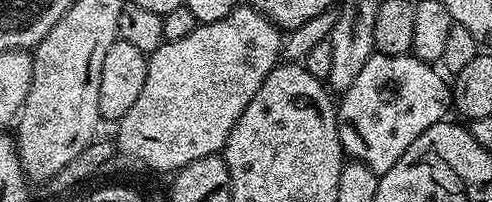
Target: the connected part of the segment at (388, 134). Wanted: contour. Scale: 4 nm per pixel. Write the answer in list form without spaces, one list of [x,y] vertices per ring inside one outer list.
[[[375,52],[368,63],[364,63],[360,75],[356,75],[352,87],[345,89],[341,97],[342,102],[337,102],[336,112],[343,154],[364,163],[379,175],[386,173],[388,167],[392,167],[392,163],[396,163],[396,159],[400,159],[400,155],[404,155],[404,151],[408,151],[408,147],[412,147],[412,143],[416,143],[416,139],[428,131],[428,127],[443,120],[447,116],[446,108],[449,110],[452,105],[452,89],[447,78],[431,62],[422,61],[410,53],[384,55]]]

